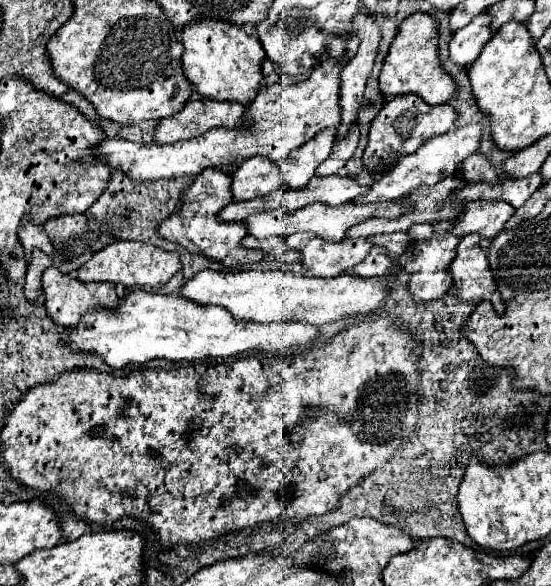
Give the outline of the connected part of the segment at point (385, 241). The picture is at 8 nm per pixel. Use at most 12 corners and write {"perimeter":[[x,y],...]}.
{"perimeter":[[407,231],[381,233],[371,237],[385,247],[393,259],[399,259],[409,245]]}

